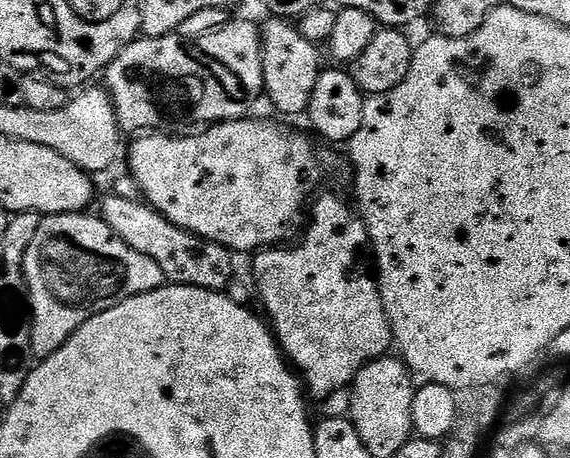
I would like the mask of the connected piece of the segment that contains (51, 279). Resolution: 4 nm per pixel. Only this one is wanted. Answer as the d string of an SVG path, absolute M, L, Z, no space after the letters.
M72 212L62 216L46 216L39 226L39 234L35 234L31 246L27 246L25 277L33 311L31 346L38 361L55 354L55 350L59 350L59 346L63 346L67 338L71 338L71 334L75 334L75 330L79 330L79 326L83 326L83 322L95 314L103 314L103 310L111 310L111 306L119 306L119 302L127 298L147 294L166 283L163 270L159 270L159 266L147 258L147 254L131 250L131 246L116 236L100 215L89 215Z

